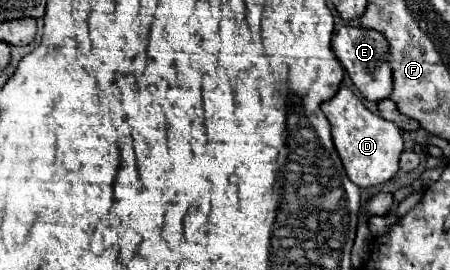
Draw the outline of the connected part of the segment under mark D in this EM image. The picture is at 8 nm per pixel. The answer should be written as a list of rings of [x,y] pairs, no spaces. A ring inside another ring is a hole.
[[[341,86],[331,100],[323,102],[321,110],[329,118],[335,148],[353,184],[357,184],[359,188],[371,188],[391,180],[397,174],[399,156],[403,152],[403,136],[397,124],[367,110],[363,102],[355,96],[355,92],[345,86]]]

